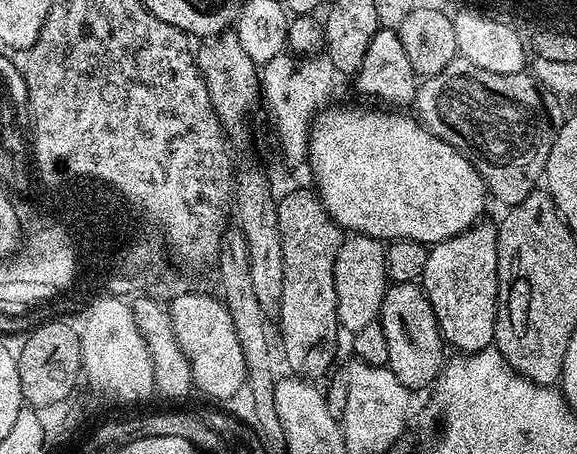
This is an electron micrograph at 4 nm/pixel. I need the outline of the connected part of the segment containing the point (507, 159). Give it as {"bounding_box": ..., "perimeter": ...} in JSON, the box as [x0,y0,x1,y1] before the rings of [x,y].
{"bounding_box":[412,57,556,209],"perimeter":[[[459,57],[450,62],[448,69],[440,69],[440,73],[425,76],[425,78],[417,84],[417,91],[412,107],[422,126],[429,129],[436,137],[443,139],[448,145],[452,145],[452,149],[459,151],[459,153],[478,170],[482,180],[486,182],[487,192],[489,192],[493,198],[495,195],[495,197],[503,203],[503,208],[509,209],[515,207],[520,201],[524,201],[524,197],[528,197],[534,191],[539,190],[540,184],[543,182],[546,173],[548,153],[552,153],[552,145],[554,144],[556,134],[556,122],[554,123],[553,117],[550,116],[550,102],[552,102],[551,96],[543,92],[542,88],[538,85],[538,80],[534,78],[533,74],[488,73],[488,69],[480,69],[480,65],[472,65],[472,61]]]}

